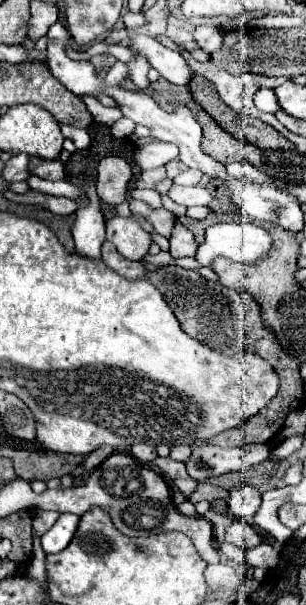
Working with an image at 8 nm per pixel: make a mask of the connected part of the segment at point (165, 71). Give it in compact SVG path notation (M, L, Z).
M135 35L133 45L137 51L141 51L149 59L151 67L155 67L163 79L167 79L169 83L179 85L179 87L189 87L193 69L189 67L189 63L185 61L185 57L181 53L177 53L177 51L161 45L157 39L151 39L145 35Z

